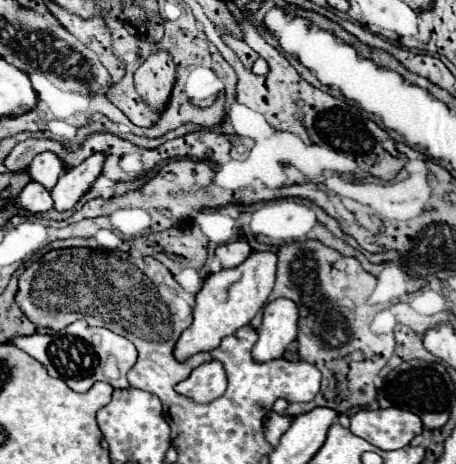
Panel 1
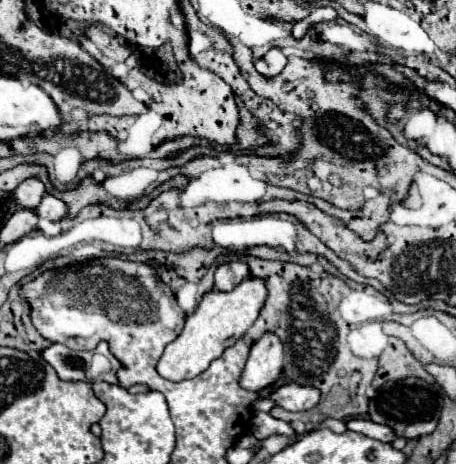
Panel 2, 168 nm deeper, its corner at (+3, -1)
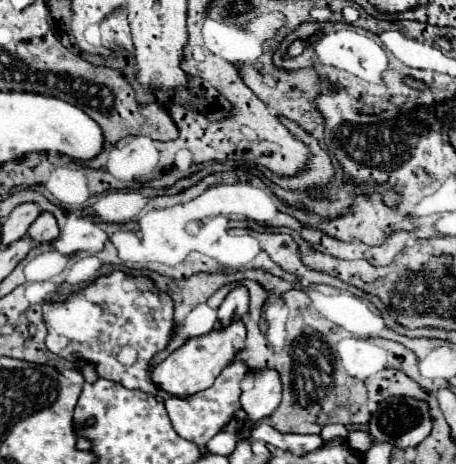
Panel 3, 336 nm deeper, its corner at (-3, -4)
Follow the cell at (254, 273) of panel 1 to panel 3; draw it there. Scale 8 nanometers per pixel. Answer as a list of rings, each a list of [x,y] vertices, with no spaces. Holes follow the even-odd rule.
[[[234,320],[226,328],[220,328],[220,324],[216,322],[208,334],[188,340],[182,348],[178,348],[164,362],[160,362],[152,370],[150,378],[160,390],[168,392],[170,396],[192,396],[196,392],[202,392],[210,388],[216,376],[232,362],[232,358],[238,352],[238,340],[244,340],[244,338],[246,338],[246,328],[242,320]]]

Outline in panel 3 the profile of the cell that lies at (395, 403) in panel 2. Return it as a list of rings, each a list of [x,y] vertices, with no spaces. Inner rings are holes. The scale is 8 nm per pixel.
[[[388,398],[372,414],[368,432],[374,442],[388,442],[396,448],[418,446],[432,428],[428,406],[414,398]]]

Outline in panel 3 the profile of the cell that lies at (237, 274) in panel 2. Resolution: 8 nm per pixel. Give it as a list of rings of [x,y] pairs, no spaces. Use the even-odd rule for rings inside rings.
[[[236,286],[222,302],[218,310],[218,322],[222,328],[226,328],[232,320],[244,318],[246,314],[248,314],[248,292],[244,286]]]

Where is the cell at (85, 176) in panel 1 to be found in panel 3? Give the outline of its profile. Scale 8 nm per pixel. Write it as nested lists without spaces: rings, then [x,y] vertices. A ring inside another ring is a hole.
[[[48,212],[40,214],[38,220],[28,228],[28,236],[32,238],[34,244],[46,244],[46,242],[52,242],[52,240],[56,240],[58,232],[60,232],[60,230],[58,230],[58,224],[56,224],[54,216],[48,214]]]

